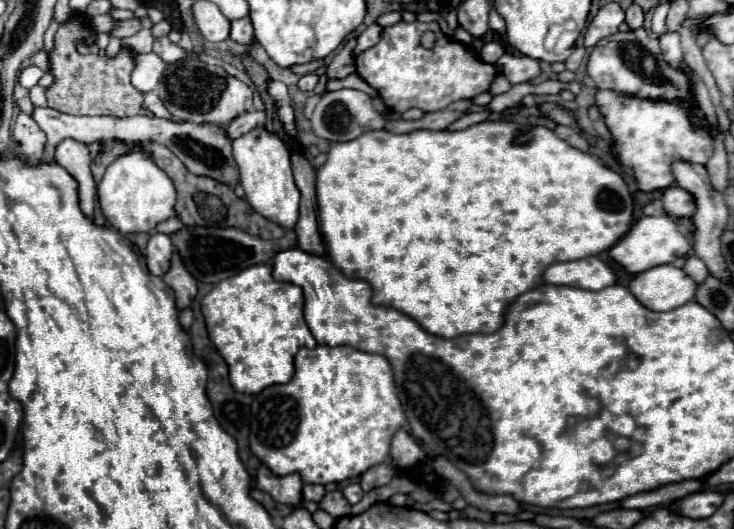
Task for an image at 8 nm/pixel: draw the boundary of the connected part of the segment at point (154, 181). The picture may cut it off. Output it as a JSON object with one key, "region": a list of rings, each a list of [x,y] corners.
{"region":[[[135,147],[133,151],[121,155],[107,167],[103,181],[97,185],[97,193],[103,217],[121,235],[147,233],[157,223],[167,221],[175,215],[175,185],[141,147]]]}

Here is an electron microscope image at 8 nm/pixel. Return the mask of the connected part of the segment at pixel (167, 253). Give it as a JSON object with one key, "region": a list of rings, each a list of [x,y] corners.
{"region":[[[157,233],[157,235],[149,237],[147,249],[145,249],[145,261],[147,261],[147,267],[153,275],[161,277],[167,273],[169,263],[171,263],[171,255],[173,255],[173,245],[171,245],[169,235]]]}

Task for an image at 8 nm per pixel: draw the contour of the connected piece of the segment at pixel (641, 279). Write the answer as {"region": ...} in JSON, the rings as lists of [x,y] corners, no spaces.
{"region":[[[659,265],[635,275],[629,283],[631,293],[651,311],[671,311],[695,297],[697,283],[673,265]]]}

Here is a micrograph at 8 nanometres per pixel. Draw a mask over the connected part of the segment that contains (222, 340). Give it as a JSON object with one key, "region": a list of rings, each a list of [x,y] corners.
{"region":[[[253,265],[235,277],[219,281],[211,293],[201,301],[201,311],[205,317],[209,339],[219,349],[221,357],[229,367],[229,381],[239,393],[255,395],[269,385],[287,383],[293,375],[293,357],[299,347],[317,347],[315,337],[311,335],[303,319],[303,291],[297,285],[275,281],[271,277],[271,265]]]}

